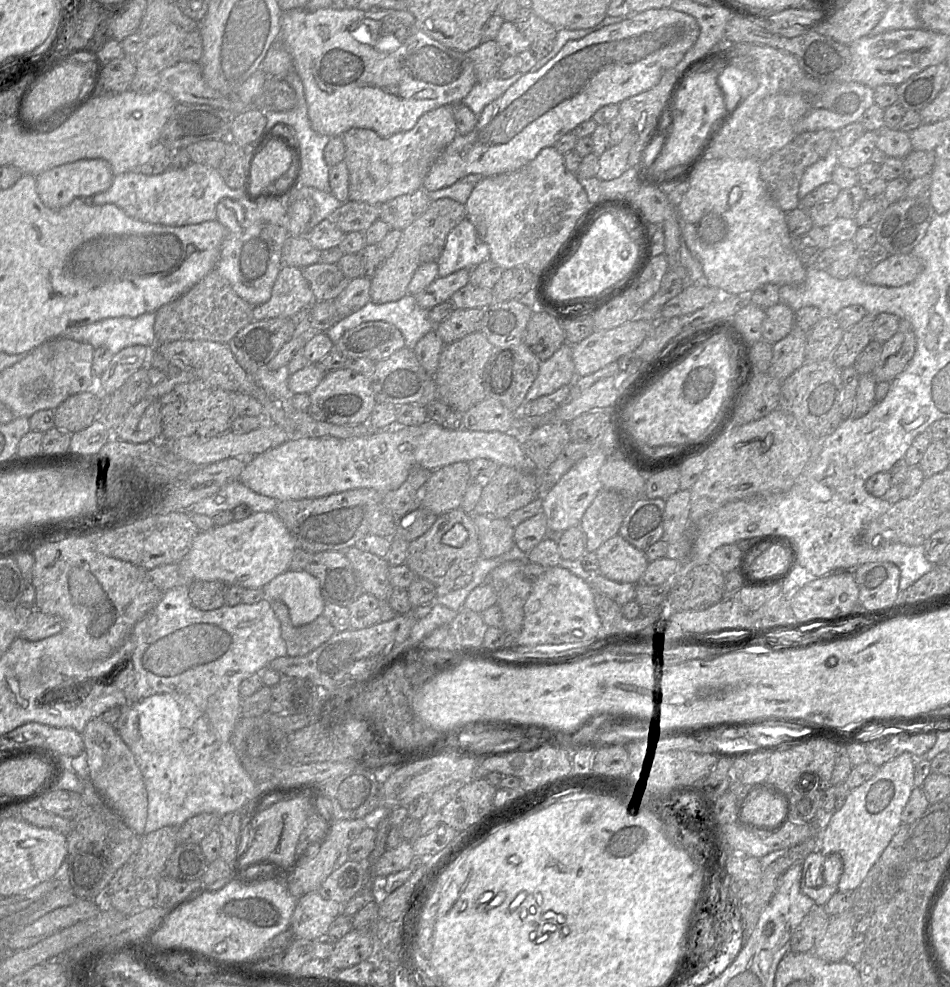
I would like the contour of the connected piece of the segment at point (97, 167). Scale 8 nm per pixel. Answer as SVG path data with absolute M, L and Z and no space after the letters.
M82 159L51 168L36 177L36 191L50 209L60 209L76 198L91 197L106 191L112 184L114 174L104 159Z

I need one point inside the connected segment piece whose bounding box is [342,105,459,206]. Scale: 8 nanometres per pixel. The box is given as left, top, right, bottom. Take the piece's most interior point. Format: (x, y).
(380, 169)

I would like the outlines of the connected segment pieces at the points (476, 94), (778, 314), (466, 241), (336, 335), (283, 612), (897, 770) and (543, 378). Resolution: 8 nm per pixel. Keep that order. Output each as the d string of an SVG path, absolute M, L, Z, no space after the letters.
M517 72L508 79L494 77L483 82L477 82L462 103L479 115L485 106L504 94L522 75L523 73Z
M782 302L765 309L762 340L773 345L786 337L793 329L794 312Z
M469 218L462 220L448 234L444 250L437 260L439 277L460 269L473 269L489 259L490 249L482 241Z
M407 294L398 301L383 304L369 301L356 312L342 318L325 333L335 345L347 330L371 321L384 321L394 325L402 333L405 347L412 350L423 336L436 327L429 318L429 310L418 306L415 297Z
M271 601L271 607L280 622L281 636L285 641L288 656L304 656L337 633L323 614L306 625L295 627L291 623L289 610L283 602Z
M903 753L878 768L877 773L862 785L849 791L842 808L825 819L819 819L818 849L825 855L837 855L840 865L837 866L838 892L856 890L868 875L871 868L879 860L882 853L898 832L906 807L914 787L914 771L916 758L910 753Z
M566 342L550 358L540 361L538 375L526 395L526 402L571 385L575 378L572 345Z

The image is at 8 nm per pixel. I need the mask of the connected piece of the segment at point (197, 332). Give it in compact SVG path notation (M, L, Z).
M213 269L181 297L156 311L154 330L157 344L177 340L228 343L239 330L254 321L254 307L255 305L239 297L229 283Z

